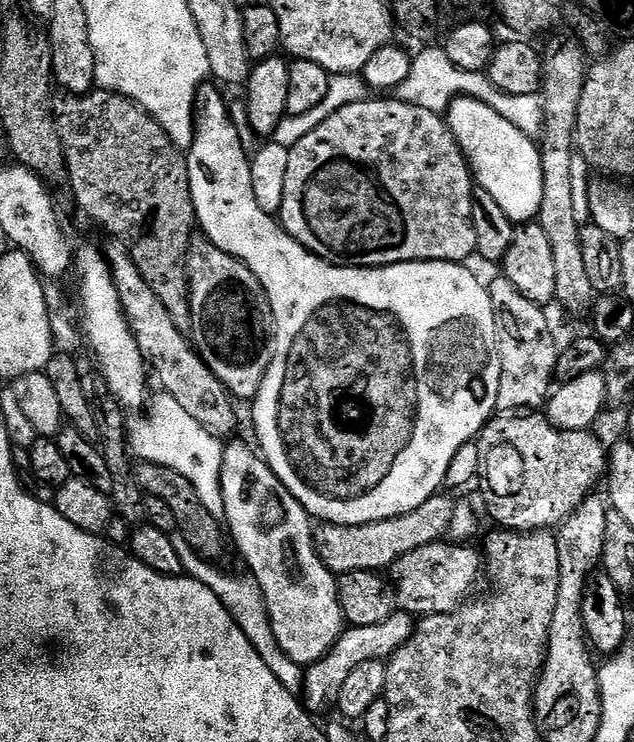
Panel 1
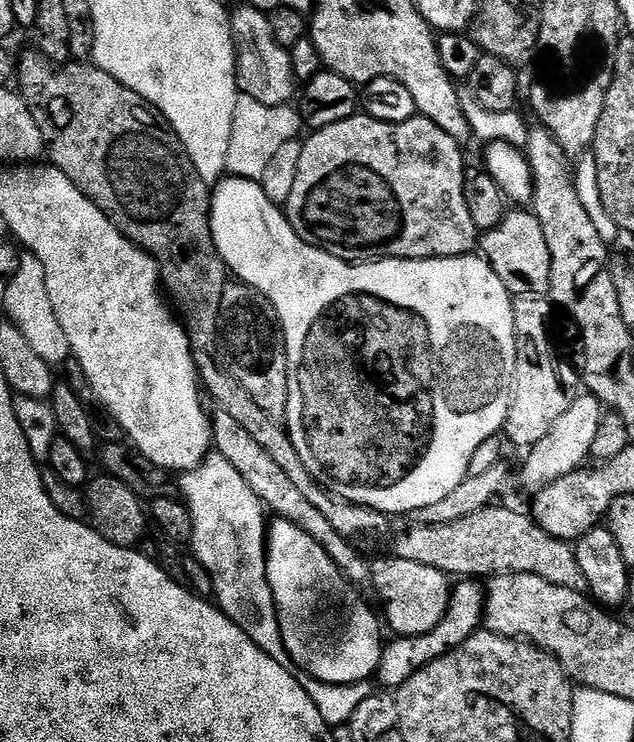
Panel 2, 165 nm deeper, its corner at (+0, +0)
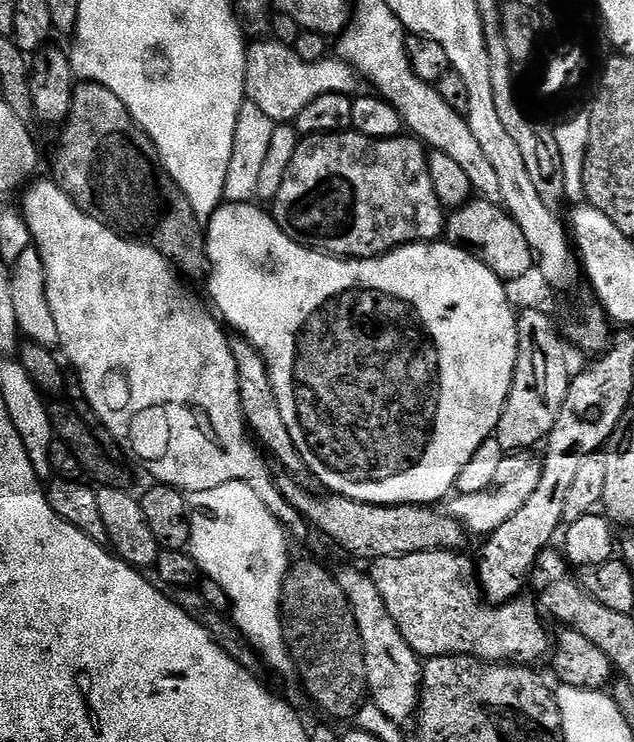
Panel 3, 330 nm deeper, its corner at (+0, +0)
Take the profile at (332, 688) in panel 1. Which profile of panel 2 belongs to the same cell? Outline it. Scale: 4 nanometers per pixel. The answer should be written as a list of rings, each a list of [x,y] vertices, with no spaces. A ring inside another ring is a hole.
[[[464,578],[460,584],[451,589],[448,598],[448,609],[442,614],[442,620],[429,632],[421,636],[396,636],[389,639],[384,645],[384,653],[380,659],[380,671],[378,680],[381,680],[383,687],[388,690],[399,690],[418,670],[422,670],[430,662],[450,654],[466,638],[481,631],[484,619],[484,594],[485,589],[481,581],[476,578]]]

